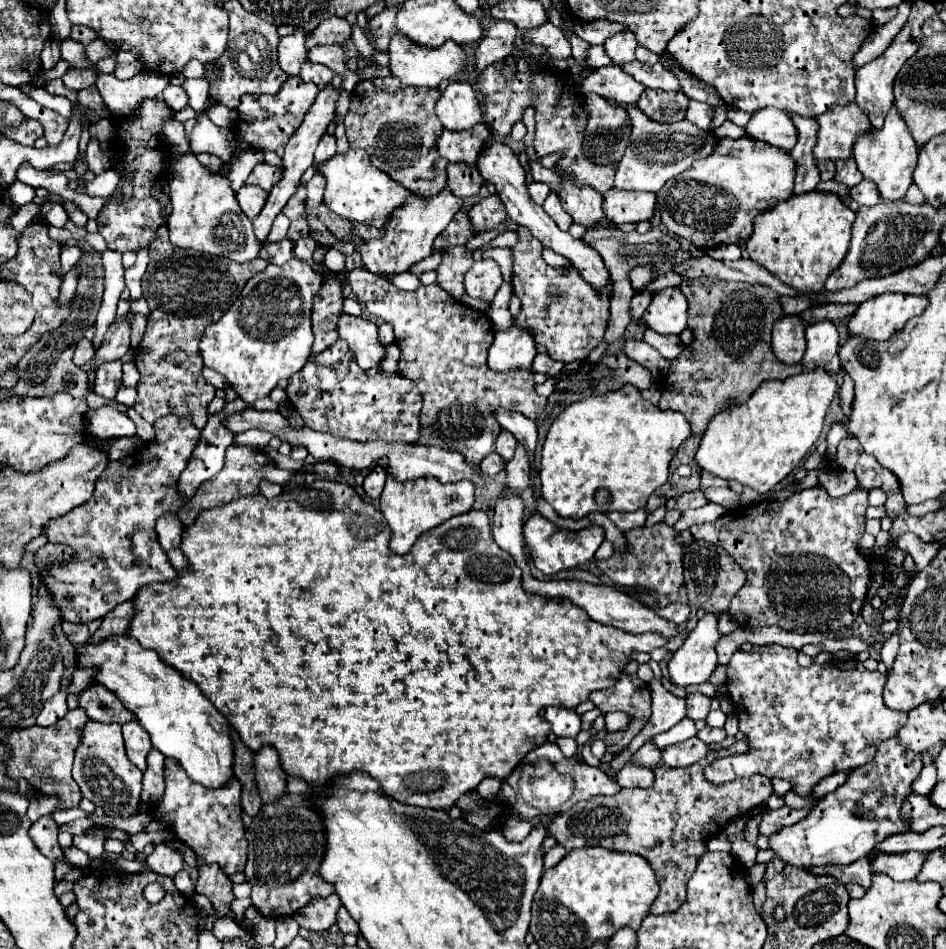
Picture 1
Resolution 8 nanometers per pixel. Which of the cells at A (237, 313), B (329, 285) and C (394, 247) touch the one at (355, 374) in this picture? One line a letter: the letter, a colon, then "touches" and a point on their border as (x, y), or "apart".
A: touches (302, 367)
B: touches (327, 348)
C: apart

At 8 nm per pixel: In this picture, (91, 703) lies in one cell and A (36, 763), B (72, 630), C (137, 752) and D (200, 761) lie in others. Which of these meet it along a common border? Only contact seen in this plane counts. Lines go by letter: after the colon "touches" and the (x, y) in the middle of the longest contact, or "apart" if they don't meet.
A: touches (85, 711)
B: apart
C: touches (128, 722)
D: touches (119, 699)

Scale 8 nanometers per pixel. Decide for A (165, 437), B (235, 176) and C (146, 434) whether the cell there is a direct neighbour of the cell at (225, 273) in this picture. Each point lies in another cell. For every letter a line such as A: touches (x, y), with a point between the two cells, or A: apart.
A: touches (179, 416)
B: apart
C: touches (141, 416)

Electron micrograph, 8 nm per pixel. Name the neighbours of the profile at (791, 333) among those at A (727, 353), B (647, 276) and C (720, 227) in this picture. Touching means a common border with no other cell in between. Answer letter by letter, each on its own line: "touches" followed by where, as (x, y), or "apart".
A: touches (772, 349)
B: apart
C: apart

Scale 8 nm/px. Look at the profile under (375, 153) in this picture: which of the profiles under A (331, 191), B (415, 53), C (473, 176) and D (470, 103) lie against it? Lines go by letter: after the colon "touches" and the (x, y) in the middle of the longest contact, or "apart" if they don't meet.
A: touches (382, 170)
B: touches (412, 85)
C: touches (445, 174)
D: touches (436, 113)

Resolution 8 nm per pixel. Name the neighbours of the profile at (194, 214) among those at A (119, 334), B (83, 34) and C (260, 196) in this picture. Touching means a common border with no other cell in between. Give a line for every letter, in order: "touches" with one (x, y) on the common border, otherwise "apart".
A: apart
B: apart
C: touches (241, 208)

